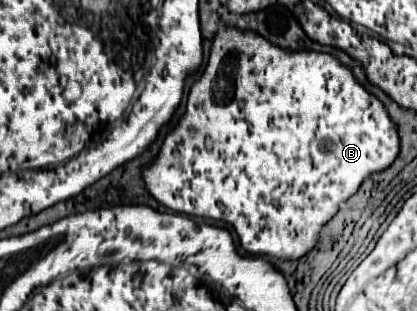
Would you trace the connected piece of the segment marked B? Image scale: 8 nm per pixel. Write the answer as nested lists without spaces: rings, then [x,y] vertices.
[[[224,27],[214,37],[210,61],[208,61],[202,77],[192,85],[192,89],[188,93],[188,111],[184,113],[180,123],[166,135],[164,145],[160,149],[160,155],[154,159],[152,165],[148,165],[142,171],[142,177],[144,177],[146,189],[150,191],[150,195],[156,197],[166,207],[170,207],[178,213],[184,213],[184,215],[206,217],[206,219],[214,219],[214,221],[222,221],[222,223],[232,225],[232,229],[240,237],[242,247],[248,253],[272,255],[276,259],[298,259],[314,247],[322,225],[328,223],[332,219],[332,215],[336,215],[340,203],[346,201],[350,195],[354,195],[356,189],[360,187],[360,183],[370,173],[386,169],[392,163],[392,159],[396,159],[398,149],[400,149],[398,131],[396,131],[392,119],[388,117],[384,105],[374,95],[370,95],[354,79],[354,75],[346,67],[340,65],[338,59],[330,57],[328,53],[314,53],[314,51],[288,53],[276,45],[270,45],[258,33]]]

